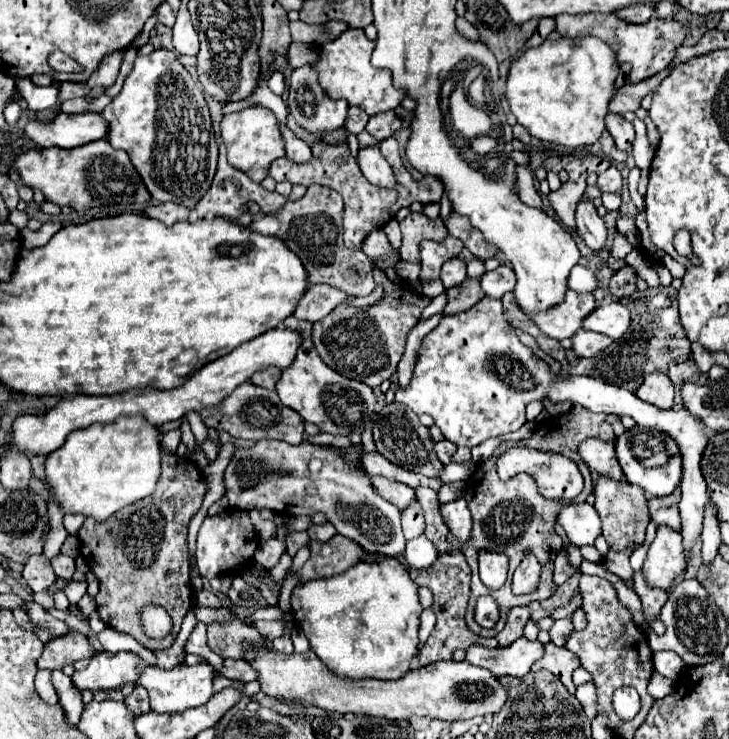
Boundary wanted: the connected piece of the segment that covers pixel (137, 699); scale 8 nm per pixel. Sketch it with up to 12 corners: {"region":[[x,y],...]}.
{"region":[[137,685],[125,705],[133,715],[149,713],[149,695]]}

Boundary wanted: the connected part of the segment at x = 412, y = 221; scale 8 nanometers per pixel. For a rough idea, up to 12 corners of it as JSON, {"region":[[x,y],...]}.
{"region":[[409,213],[401,223],[401,259],[419,263],[423,239],[443,241],[441,219]]}

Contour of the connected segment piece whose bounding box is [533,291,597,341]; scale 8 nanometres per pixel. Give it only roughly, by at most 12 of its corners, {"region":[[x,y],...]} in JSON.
{"region":[[567,291],[561,307],[537,315],[535,325],[563,341],[583,329],[597,309],[593,293]]}

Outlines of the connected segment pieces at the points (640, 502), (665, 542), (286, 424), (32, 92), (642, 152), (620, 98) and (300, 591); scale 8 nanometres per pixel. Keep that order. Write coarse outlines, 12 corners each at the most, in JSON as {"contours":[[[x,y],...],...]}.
{"contours":[[[595,481],[603,537],[615,551],[639,547],[649,525],[645,489]],[[659,525],[643,563],[649,585],[669,591],[685,563],[681,533]],[[243,383],[201,411],[241,439],[303,441],[303,419],[275,391]],[[29,77],[15,79],[15,89],[31,111],[55,107],[57,83],[37,87]],[[635,119],[631,155],[639,169],[647,169],[653,159],[653,147],[647,139],[645,123]],[[669,71],[639,83],[625,83],[611,99],[613,113],[637,111]],[[397,559],[295,587],[293,621],[345,679],[401,679],[423,607]]]}

